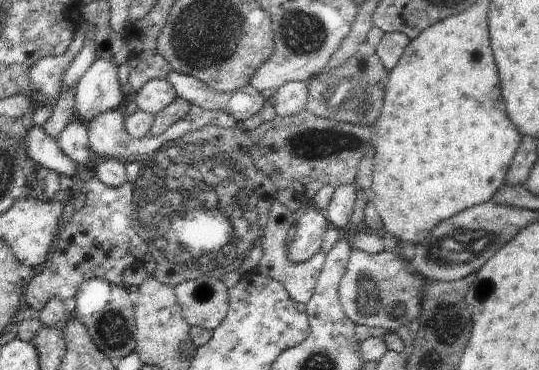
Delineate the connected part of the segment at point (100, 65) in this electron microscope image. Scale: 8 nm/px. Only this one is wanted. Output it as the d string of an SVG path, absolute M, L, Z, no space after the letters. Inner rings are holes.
M97 57L91 64L76 85L74 119L88 124L103 112L124 107L118 67L107 58Z

